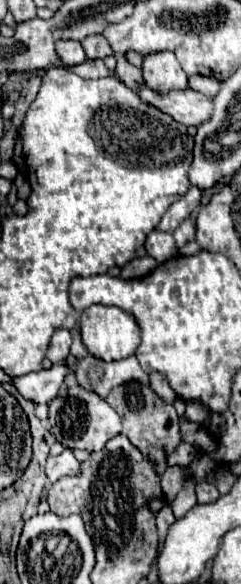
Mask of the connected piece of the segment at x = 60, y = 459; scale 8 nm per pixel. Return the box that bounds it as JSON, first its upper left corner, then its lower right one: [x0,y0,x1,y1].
[47,449,81,483]

